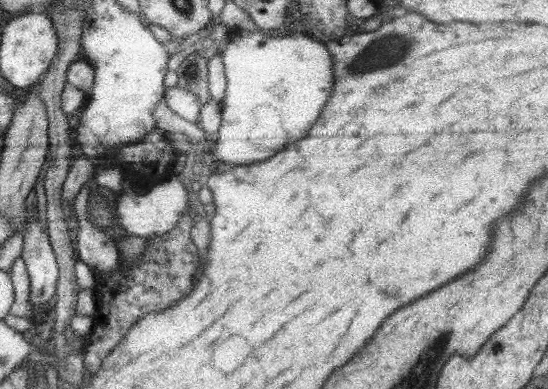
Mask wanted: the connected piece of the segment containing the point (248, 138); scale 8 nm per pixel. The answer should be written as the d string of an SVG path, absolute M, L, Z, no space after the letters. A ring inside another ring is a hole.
M235 28L230 30L227 47L221 55L227 86L225 97L221 100L221 125L213 136L215 147L211 149L217 159L238 166L258 164L280 152L285 144L301 140L307 134L309 126L317 120L321 108L325 106L329 86L333 82L333 58L323 43L297 32L269 36L262 31Z

